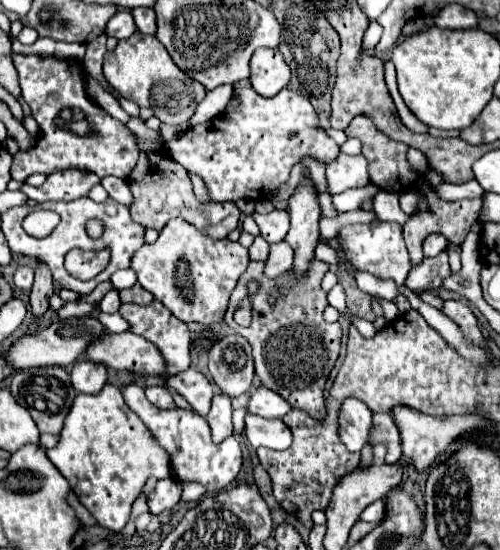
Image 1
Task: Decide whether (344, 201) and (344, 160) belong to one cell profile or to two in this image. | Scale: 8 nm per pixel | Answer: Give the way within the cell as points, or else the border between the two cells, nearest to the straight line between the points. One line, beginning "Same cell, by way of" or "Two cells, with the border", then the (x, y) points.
Two cells, with the border (332, 194), (343, 193), (343, 191), (346, 191), (347, 189), (355, 188), (356, 186), (365, 186), (368, 185), (370, 182)

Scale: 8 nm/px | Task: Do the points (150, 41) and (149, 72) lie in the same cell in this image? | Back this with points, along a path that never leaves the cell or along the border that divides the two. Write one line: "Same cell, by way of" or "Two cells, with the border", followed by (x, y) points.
Same cell, by way of (144, 57)

